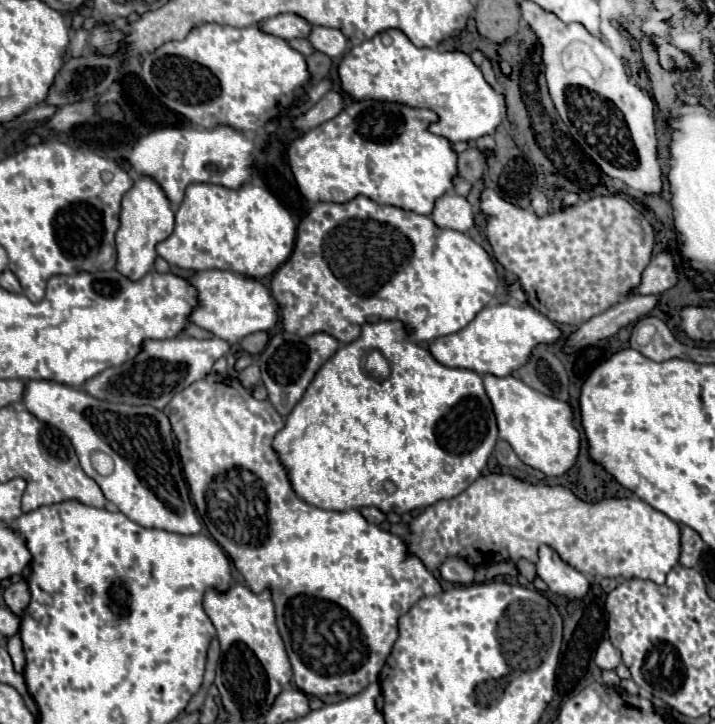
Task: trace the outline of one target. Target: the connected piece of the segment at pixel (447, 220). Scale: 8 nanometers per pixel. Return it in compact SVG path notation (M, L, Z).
M445 194L435 204L433 222L439 228L451 228L451 230L467 232L467 230L471 230L475 226L473 206L467 202L465 196Z

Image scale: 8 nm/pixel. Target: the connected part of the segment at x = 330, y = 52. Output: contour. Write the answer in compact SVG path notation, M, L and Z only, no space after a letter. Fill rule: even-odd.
M315 26L313 32L309 34L309 40L319 52L323 52L323 54L327 54L331 58L343 56L345 50L347 50L347 38L335 28Z

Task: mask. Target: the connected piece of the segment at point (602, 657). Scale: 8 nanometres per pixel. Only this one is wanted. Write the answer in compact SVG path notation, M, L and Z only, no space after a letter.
M605 640L605 644L601 644L601 648L597 648L595 664L601 670L613 670L613 668L617 668L619 662L621 662L621 652L617 652L617 648L609 640Z

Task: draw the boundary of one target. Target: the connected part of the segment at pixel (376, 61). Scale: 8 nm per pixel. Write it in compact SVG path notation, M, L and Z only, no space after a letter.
M385 30L353 46L339 64L339 78L343 92L355 100L389 100L437 112L439 122L431 124L431 132L451 142L491 136L507 120L505 96L495 92L469 54L417 48L401 30Z

